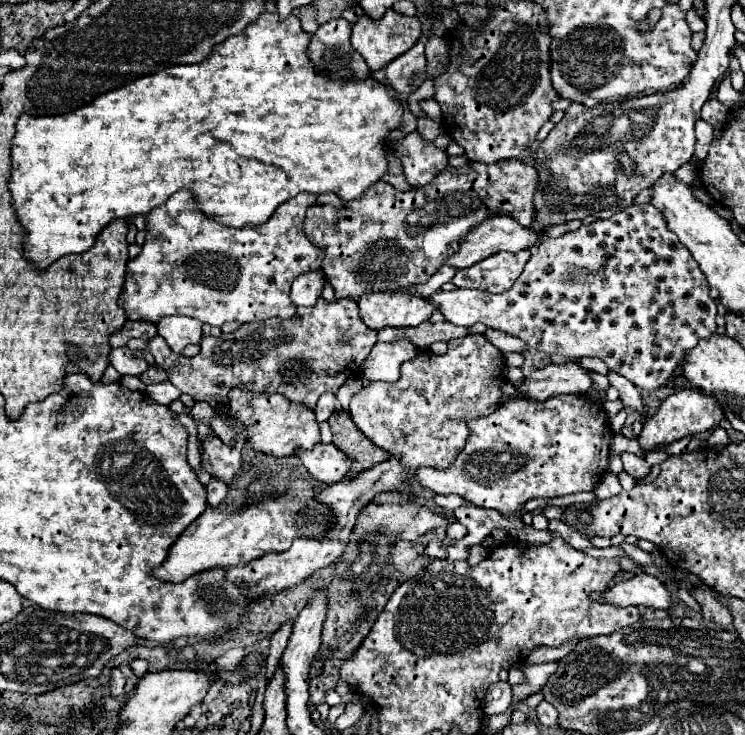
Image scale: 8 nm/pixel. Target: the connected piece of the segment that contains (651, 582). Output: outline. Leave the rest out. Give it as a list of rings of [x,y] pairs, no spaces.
[[[637,574],[631,580],[619,582],[601,594],[593,594],[593,600],[617,606],[647,606],[659,610],[669,610],[673,606],[673,596],[667,586],[651,574]]]

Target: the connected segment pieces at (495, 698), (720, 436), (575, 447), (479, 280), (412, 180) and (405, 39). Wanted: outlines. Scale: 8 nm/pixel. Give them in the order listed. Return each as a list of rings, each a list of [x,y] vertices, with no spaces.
[[[505,680],[491,684],[491,688],[487,690],[487,696],[483,700],[483,712],[493,716],[493,714],[503,714],[509,706],[511,706],[513,694],[511,694],[511,686],[505,686]]]
[[[721,426],[713,428],[711,434],[709,434],[709,438],[707,438],[707,444],[709,444],[709,446],[727,446],[727,444],[729,444],[727,432],[725,432]]]
[[[553,396],[551,400],[543,402],[511,398],[501,402],[489,416],[469,418],[467,426],[467,444],[447,470],[435,470],[427,466],[415,470],[415,480],[421,486],[433,490],[435,494],[459,494],[475,506],[493,508],[505,516],[511,516],[519,514],[533,498],[555,498],[593,490],[607,470],[609,446],[613,438],[609,418],[599,404],[587,400],[585,396]]]
[[[521,250],[517,254],[497,252],[495,256],[489,256],[479,264],[473,264],[471,268],[457,270],[451,282],[457,288],[479,288],[493,294],[501,294],[509,290],[519,278],[529,256],[529,250]]]
[[[417,130],[399,140],[395,150],[411,186],[431,182],[439,172],[447,168],[447,154],[433,142],[427,142]]]
[[[389,8],[381,20],[371,20],[367,18],[367,14],[363,14],[355,24],[353,24],[353,32],[351,32],[351,46],[355,52],[359,52],[367,66],[371,70],[381,70],[389,64],[389,60],[397,58],[399,54],[407,52],[417,40],[421,38],[421,22],[413,16],[407,18],[399,12],[395,12],[393,8]]]

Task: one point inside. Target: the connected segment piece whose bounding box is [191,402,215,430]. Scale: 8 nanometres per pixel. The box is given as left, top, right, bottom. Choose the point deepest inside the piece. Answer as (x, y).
(203, 412)

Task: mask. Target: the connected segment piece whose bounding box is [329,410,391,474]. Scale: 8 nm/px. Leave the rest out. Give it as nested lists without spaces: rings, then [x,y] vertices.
[[[337,410],[329,418],[329,424],[333,432],[333,444],[339,446],[351,460],[349,474],[365,472],[367,468],[373,468],[391,456],[387,450],[377,448],[371,444],[371,440],[367,440],[367,436],[363,436],[363,432],[359,432],[351,416],[347,416],[347,410]]]

